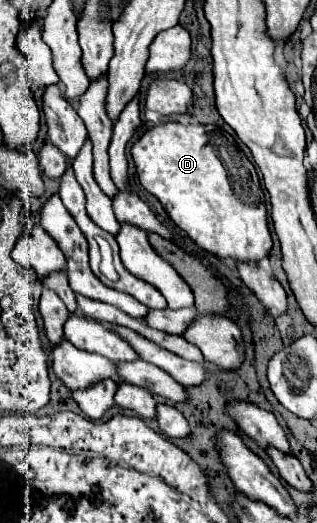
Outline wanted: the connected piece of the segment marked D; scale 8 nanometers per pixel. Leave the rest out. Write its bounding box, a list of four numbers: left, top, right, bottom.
[132,121,272,261]

